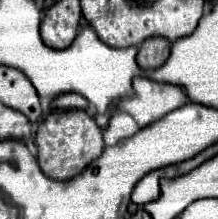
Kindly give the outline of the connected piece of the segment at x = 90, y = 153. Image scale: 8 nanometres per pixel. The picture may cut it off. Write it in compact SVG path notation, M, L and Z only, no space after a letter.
M70 110L70 114L50 112L36 132L38 144L38 164L46 176L52 180L70 180L84 172L104 150L102 130L96 126L94 118L88 116L84 110Z

